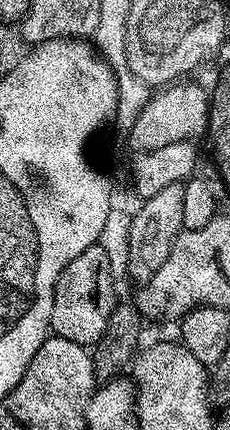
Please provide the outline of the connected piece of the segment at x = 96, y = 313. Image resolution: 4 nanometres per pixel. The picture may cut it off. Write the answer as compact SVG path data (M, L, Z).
M99 245L86 249L86 253L78 253L78 257L74 257L70 265L66 265L56 283L51 334L61 335L66 341L74 341L86 348L95 345L102 337L106 321L110 321L110 313L118 302L118 296L112 286L114 280L109 271L106 253Z

